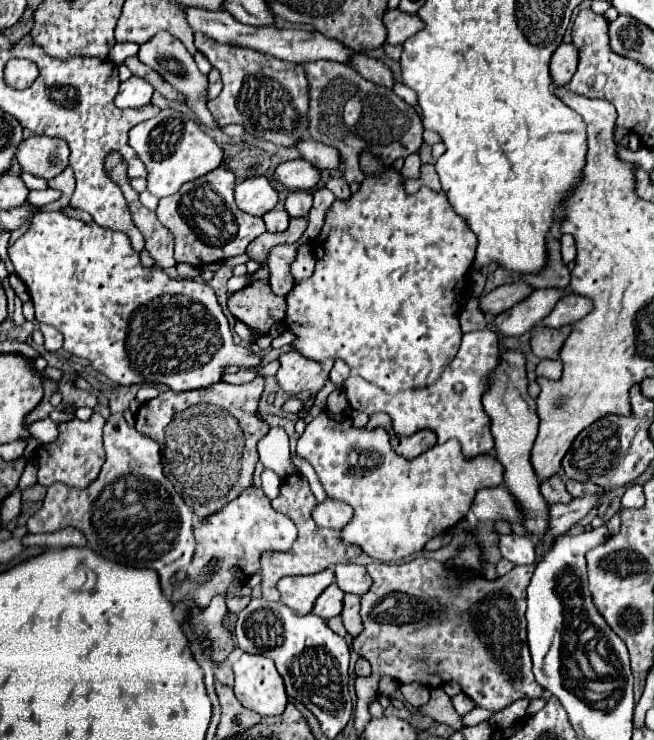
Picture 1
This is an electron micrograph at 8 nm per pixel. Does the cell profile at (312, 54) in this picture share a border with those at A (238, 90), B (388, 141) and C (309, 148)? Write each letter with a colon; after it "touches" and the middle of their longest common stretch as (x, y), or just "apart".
A: touches (248, 48)
B: touches (327, 59)
C: apart

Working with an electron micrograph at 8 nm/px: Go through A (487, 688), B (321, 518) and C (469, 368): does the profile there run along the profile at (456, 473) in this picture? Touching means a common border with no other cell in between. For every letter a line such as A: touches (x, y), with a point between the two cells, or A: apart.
A: touches (382, 562)
B: touches (345, 503)
C: touches (461, 449)

